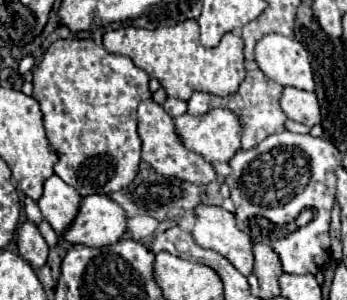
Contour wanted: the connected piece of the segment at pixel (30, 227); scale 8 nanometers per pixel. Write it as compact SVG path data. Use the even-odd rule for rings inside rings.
M28 220L18 230L18 250L20 250L20 256L34 270L38 270L40 266L44 266L46 260L48 260L48 244L42 238L38 226L32 224L32 222L28 222Z

